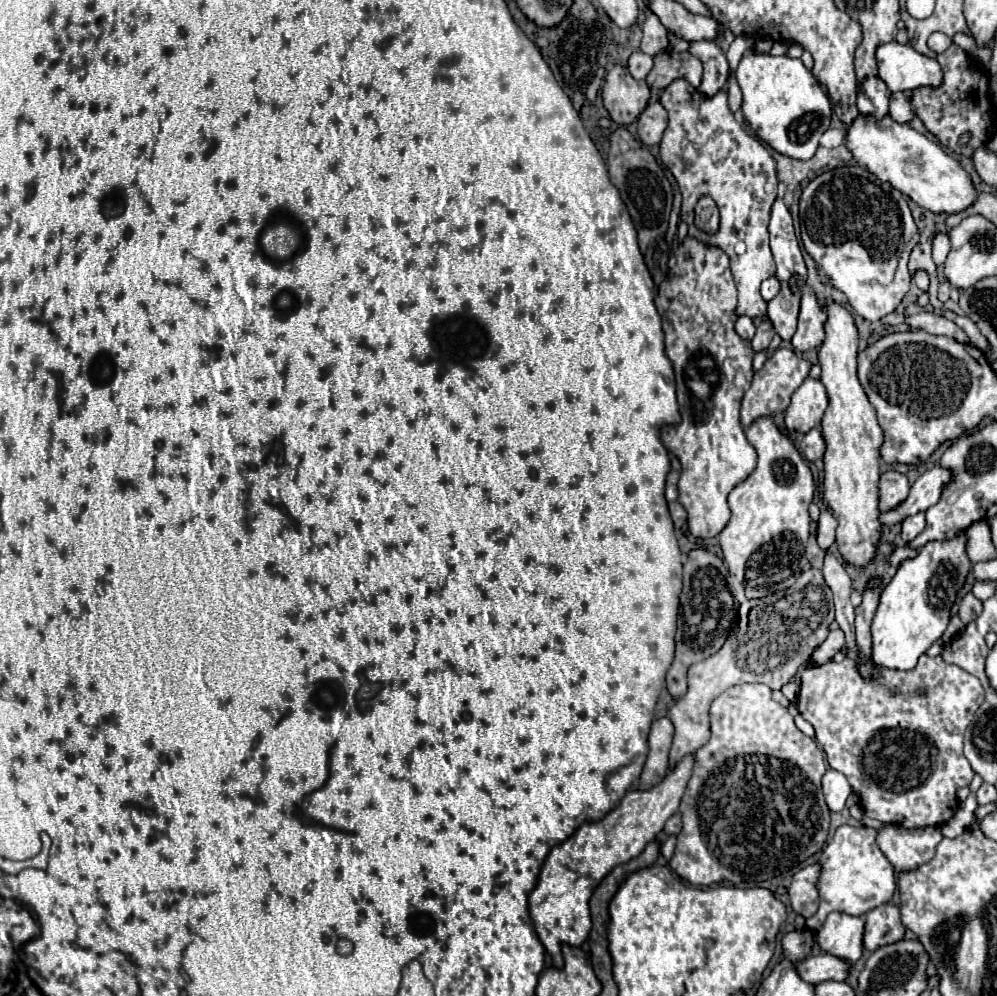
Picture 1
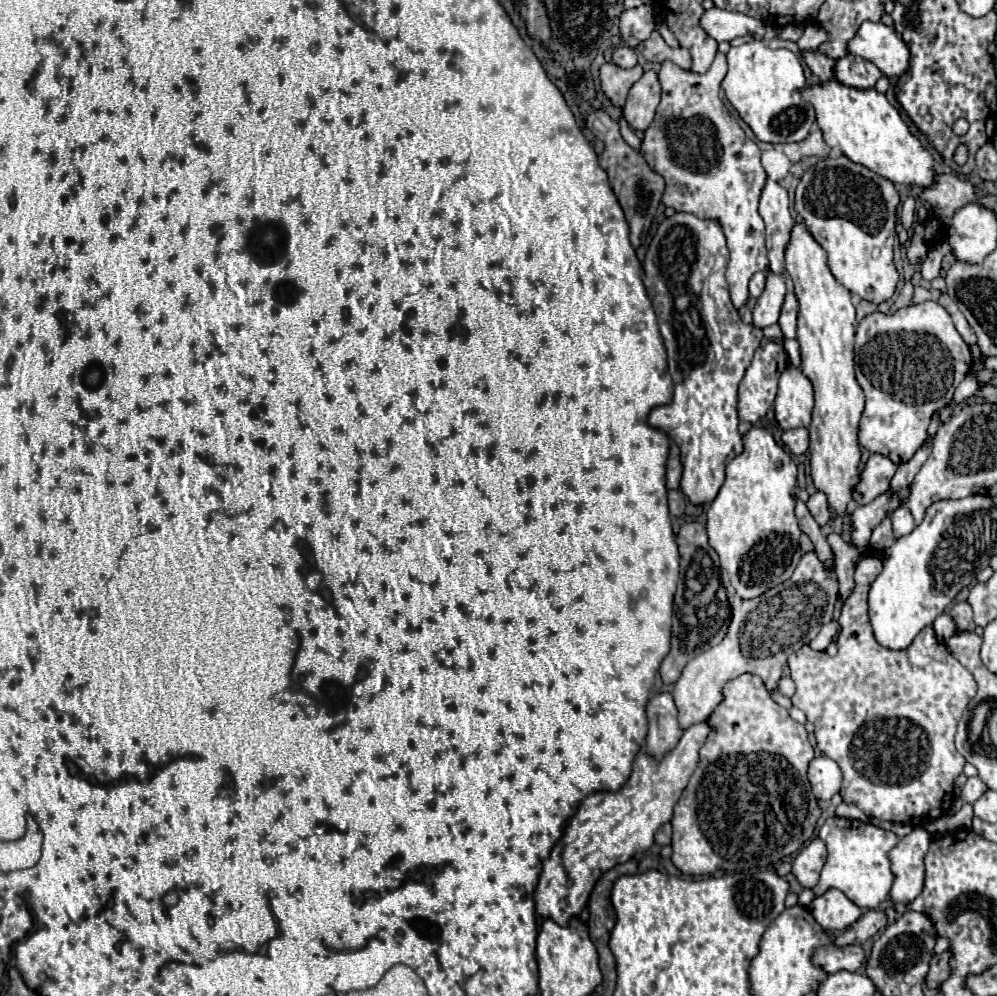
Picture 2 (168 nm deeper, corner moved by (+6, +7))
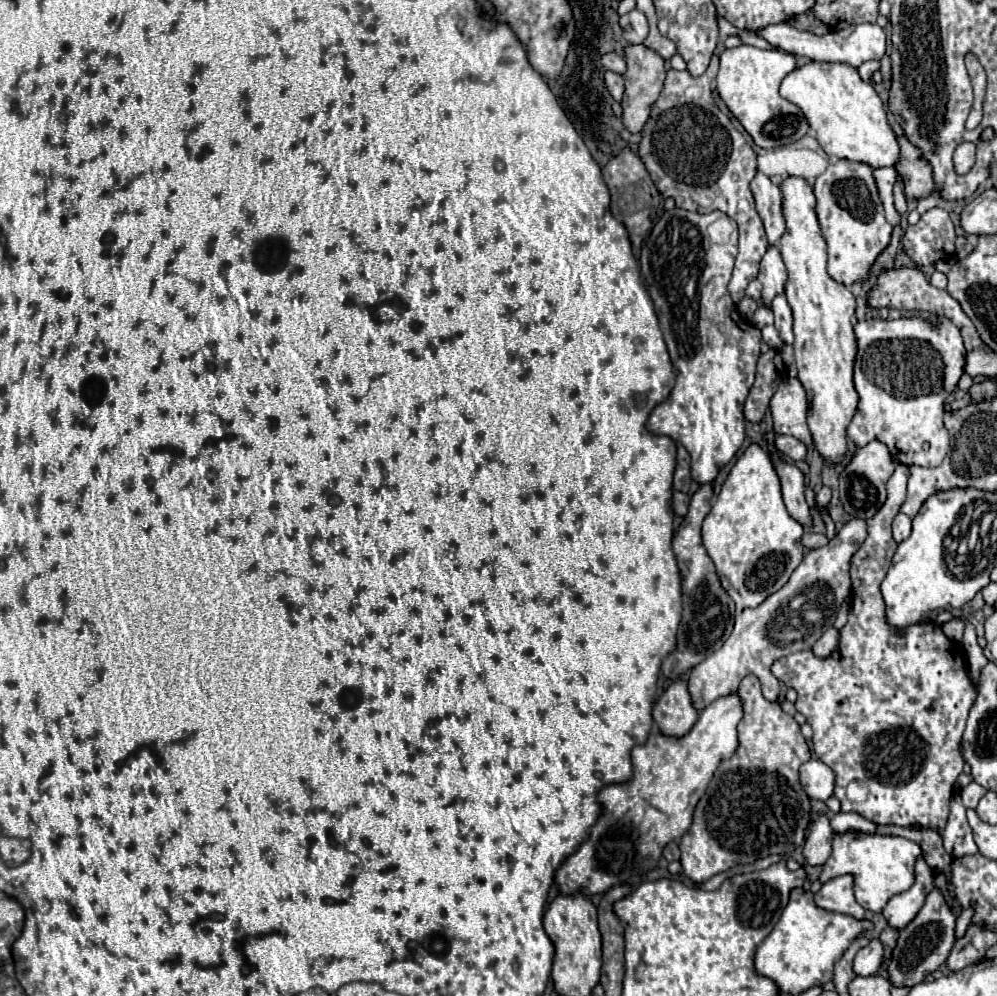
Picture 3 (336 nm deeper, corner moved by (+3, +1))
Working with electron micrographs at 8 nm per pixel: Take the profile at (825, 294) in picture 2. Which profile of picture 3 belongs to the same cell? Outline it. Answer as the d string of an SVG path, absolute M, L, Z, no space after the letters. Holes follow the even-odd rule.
M791 176L781 184L781 192L783 192L783 214L787 220L787 230L781 236L777 246L789 274L785 284L785 296L789 300L789 306L793 308L793 330L795 330L793 348L795 348L799 380L805 386L807 398L811 404L807 424L813 436L813 444L819 450L821 458L827 464L841 464L847 454L847 440L849 440L847 426L853 420L853 414L857 412L857 390L853 386L853 364L857 354L857 340L851 324L851 318L855 316L855 298L847 286L835 282L827 274L827 246L815 216L815 196L811 186L803 178Z

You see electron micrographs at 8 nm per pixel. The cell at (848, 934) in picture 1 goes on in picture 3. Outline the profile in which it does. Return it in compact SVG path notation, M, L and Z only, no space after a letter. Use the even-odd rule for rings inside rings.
M837 876L823 884L823 888L815 894L815 902L819 908L837 912L837 914L849 914L853 918L865 918L865 910L855 902L853 896L853 878Z

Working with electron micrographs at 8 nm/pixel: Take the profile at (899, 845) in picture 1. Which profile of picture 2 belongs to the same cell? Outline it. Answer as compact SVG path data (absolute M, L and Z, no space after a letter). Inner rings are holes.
M914 828L888 854L892 872L896 876L890 890L890 900L898 914L904 914L908 904L924 888L924 856L928 852L928 846L930 834L924 828Z

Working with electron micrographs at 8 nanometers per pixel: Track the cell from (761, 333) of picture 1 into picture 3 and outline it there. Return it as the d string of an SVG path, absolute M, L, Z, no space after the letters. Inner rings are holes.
M769 246L767 254L761 260L761 270L757 278L763 284L763 298L761 298L763 306L771 308L773 298L777 294L785 294L785 282L787 282L787 270L777 246Z

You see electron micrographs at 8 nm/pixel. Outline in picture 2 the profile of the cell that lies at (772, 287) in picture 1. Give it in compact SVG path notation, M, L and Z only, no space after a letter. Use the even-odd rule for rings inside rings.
M756 272L749 281L749 295L752 298L757 299L764 290L764 284L766 284L766 274L764 272Z

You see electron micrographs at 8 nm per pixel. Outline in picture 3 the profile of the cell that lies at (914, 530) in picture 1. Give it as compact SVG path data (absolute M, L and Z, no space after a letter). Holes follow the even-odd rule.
M897 514L893 520L893 538L895 542L903 542L911 534L911 518L905 514Z

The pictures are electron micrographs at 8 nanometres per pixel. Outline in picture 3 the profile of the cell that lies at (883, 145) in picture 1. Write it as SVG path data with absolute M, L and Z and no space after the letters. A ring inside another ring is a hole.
M809 62L795 68L781 82L781 96L801 108L809 126L817 132L817 142L827 156L863 162L871 168L895 166L901 160L897 136L887 122L887 112L875 88L863 82L855 68L847 64Z

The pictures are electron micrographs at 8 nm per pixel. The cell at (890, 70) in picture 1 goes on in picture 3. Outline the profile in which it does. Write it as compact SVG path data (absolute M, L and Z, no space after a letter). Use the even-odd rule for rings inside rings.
M781 22L781 24L771 24L761 30L755 30L755 34L765 38L771 46L781 48L789 54L805 56L809 60L819 60L819 62L841 62L841 64L849 64L853 68L861 66L867 60L881 60L887 50L887 36L885 36L883 28L877 24L857 24L857 26L851 26L841 32L829 32L825 36L817 36L811 32L801 32L787 22Z

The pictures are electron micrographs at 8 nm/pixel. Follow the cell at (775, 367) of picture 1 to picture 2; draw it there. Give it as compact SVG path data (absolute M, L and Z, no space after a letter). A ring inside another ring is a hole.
M768 340L766 344L762 344L756 350L752 364L746 370L746 374L744 374L744 378L738 386L738 416L740 416L740 420L754 424L754 422L758 422L760 418L766 416L768 408L774 404L774 398L776 398L778 378L786 368L788 368L788 354L786 354L782 342Z

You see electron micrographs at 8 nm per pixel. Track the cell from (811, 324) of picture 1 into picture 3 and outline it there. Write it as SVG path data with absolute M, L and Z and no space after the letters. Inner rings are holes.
M775 296L773 300L773 314L775 314L775 328L785 344L793 342L793 312L785 296Z

